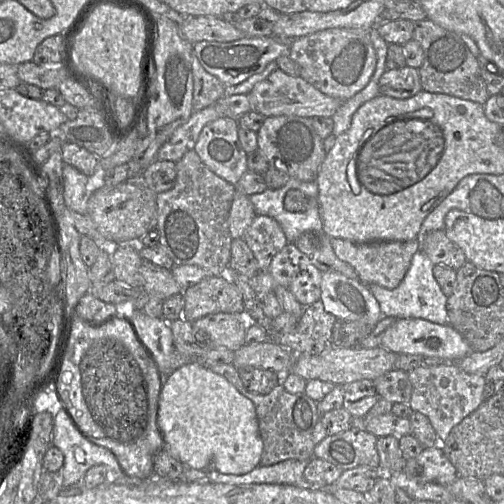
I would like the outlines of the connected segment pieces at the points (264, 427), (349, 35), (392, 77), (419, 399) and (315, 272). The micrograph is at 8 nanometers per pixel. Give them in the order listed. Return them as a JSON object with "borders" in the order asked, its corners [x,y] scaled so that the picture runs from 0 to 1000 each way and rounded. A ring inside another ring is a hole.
{"borders":[[[[460,722],[409,724],[415,732],[446,748],[486,790],[496,794],[508,813],[514,859],[522,875],[518,925],[538,925],[565,913],[609,913],[623,907],[625,881],[619,871],[621,851],[633,837],[635,821],[629,798],[601,782],[575,782],[560,762],[550,764],[536,780],[510,784],[490,776]]],[[[651,58],[585,77],[575,115],[589,125],[595,153],[637,185],[687,200],[734,163],[748,127],[746,101],[732,60]]],[[[810,131],[768,137],[750,169],[754,188],[786,196],[813,194],[837,179],[831,141]]],[[[907,720],[831,726],[808,740],[817,762],[817,784],[810,804],[819,815],[851,831],[875,881],[885,875],[897,849],[960,796],[960,744],[927,740],[913,732]]],[[[581,482],[542,510],[530,536],[492,556],[516,599],[550,567],[569,571],[603,609],[637,597],[639,540]]]]}

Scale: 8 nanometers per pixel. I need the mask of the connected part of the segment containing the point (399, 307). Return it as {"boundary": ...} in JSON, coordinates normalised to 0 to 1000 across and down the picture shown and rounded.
{"boundary":[[[827,498],[817,510],[808,542],[786,571],[768,573],[748,563],[732,563],[730,571],[748,595],[758,627],[788,633],[831,631],[871,645],[891,645],[885,613],[887,589],[861,552],[857,532],[853,514],[837,498]]]}

